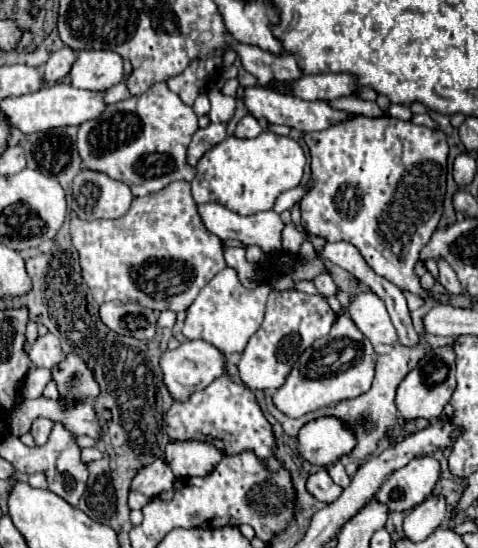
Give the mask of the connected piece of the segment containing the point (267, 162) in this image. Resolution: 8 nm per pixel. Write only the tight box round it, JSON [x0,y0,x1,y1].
[192,132,306,214]

